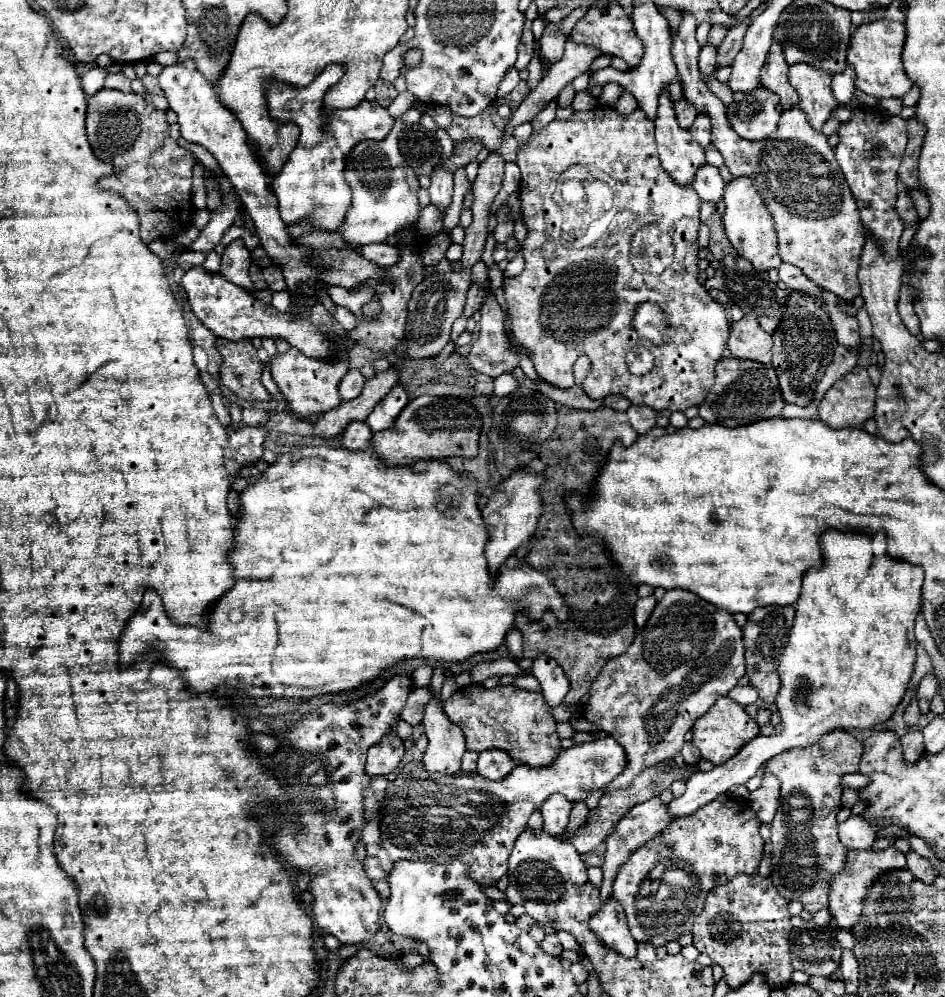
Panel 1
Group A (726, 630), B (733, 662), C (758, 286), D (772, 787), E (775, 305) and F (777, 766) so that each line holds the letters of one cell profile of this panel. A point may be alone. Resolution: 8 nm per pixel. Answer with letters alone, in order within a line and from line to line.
A B
C E
D
F

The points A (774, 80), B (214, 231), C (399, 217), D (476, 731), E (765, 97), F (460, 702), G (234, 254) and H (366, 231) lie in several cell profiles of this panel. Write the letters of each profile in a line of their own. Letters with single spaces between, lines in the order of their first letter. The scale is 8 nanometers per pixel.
A
B
C H
D F
E
G

